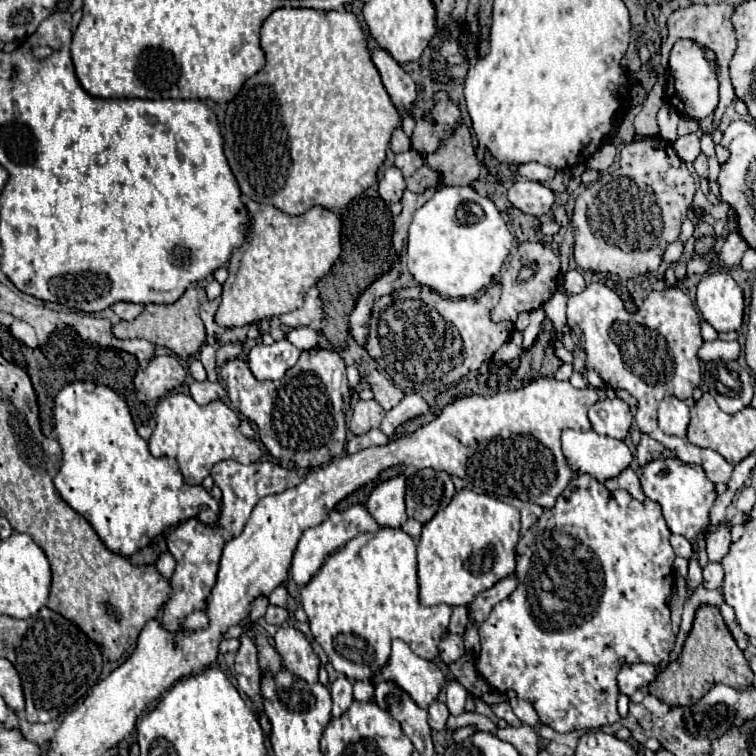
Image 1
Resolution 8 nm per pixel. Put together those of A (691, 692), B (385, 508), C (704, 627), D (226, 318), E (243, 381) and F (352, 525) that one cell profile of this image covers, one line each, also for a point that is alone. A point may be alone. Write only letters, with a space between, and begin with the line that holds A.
A C
B
D
E
F

